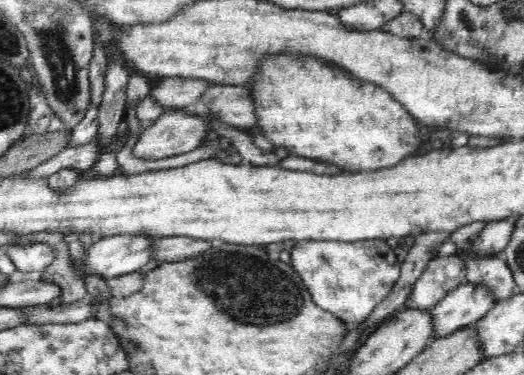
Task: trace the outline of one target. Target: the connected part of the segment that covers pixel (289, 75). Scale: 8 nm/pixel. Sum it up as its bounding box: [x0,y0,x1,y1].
[250,55,423,173]

